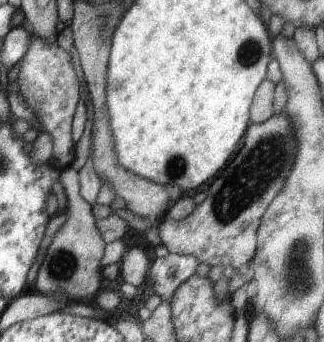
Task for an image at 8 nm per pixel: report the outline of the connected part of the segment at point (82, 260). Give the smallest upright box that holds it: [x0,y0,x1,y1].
[36,168,106,300]

